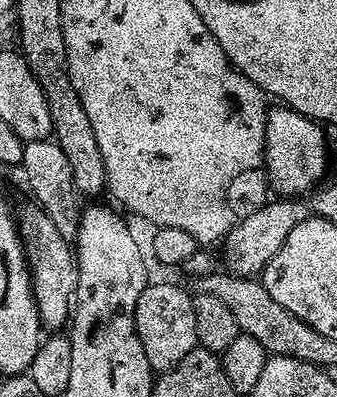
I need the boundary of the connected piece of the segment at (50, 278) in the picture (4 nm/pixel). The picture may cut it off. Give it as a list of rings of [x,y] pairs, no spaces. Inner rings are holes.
[[[40,208],[27,210],[17,218],[19,237],[23,239],[23,253],[31,271],[31,287],[37,304],[39,321],[48,331],[59,332],[68,325],[73,314],[75,289],[79,268],[75,264],[72,243],[61,236],[46,211]],[[64,325],[64,326],[63,326]]]

